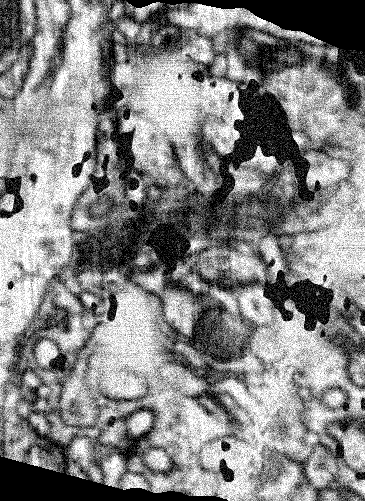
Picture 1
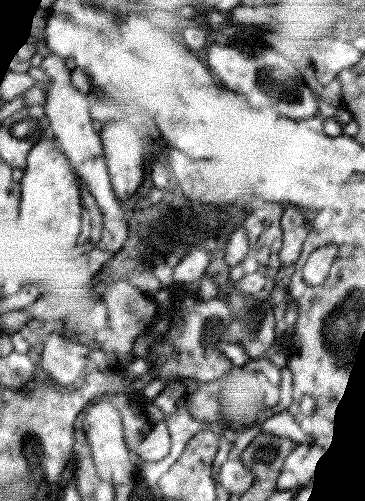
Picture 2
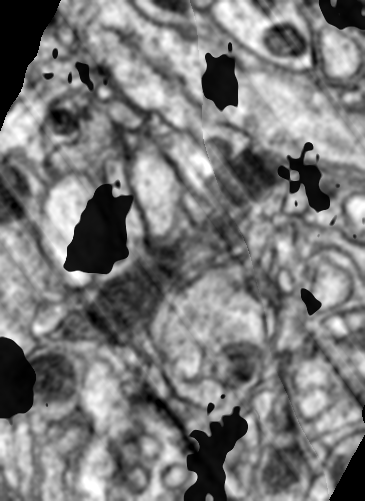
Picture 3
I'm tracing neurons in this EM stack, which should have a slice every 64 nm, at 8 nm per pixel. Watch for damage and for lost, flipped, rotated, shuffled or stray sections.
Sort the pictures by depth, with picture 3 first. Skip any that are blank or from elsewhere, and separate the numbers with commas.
3, 1, 2

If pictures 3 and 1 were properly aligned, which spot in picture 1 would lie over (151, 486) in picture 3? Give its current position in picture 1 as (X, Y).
(356, 388)

